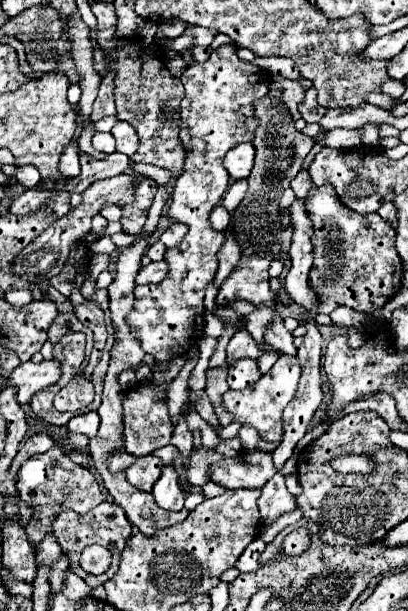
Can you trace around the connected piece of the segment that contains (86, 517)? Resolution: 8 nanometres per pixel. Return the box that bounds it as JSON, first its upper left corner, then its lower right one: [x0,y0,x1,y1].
[52,501,132,587]

